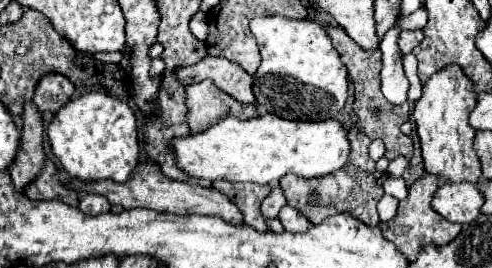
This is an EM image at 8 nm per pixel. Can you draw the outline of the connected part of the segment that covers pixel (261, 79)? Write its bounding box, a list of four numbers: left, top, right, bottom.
[251,16,349,120]

